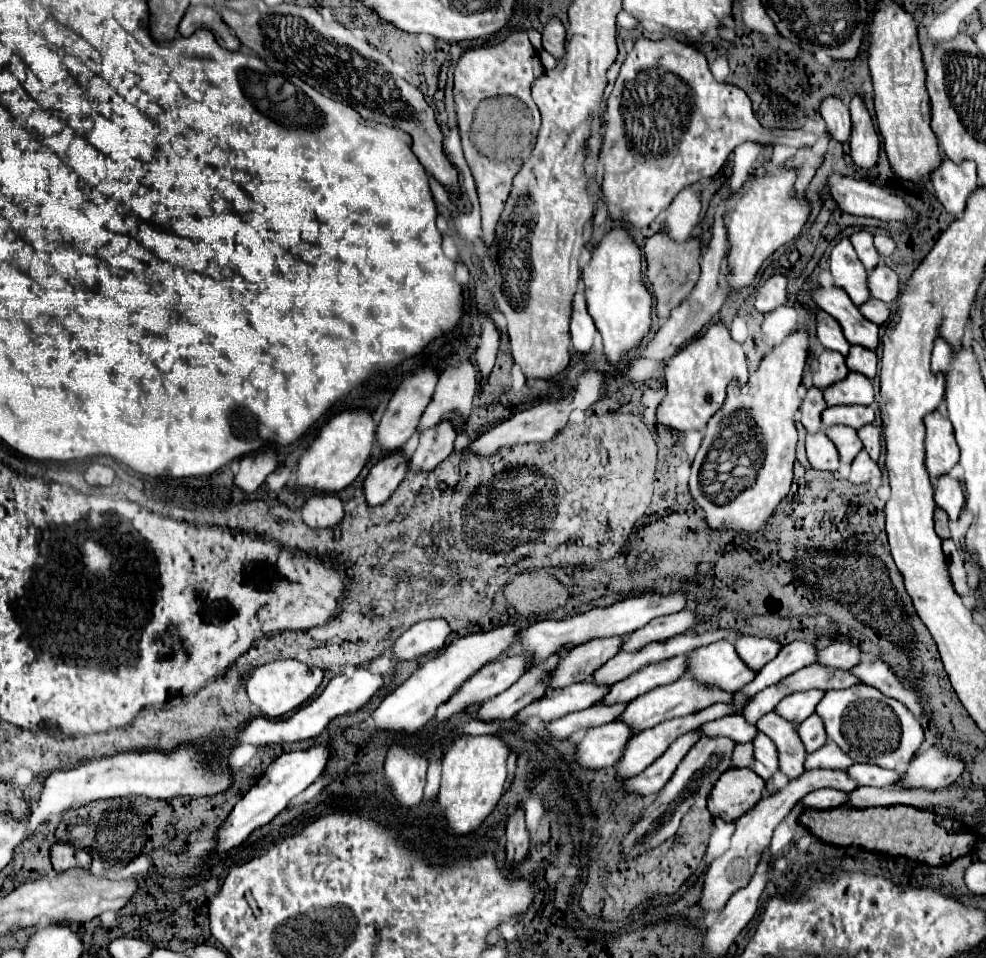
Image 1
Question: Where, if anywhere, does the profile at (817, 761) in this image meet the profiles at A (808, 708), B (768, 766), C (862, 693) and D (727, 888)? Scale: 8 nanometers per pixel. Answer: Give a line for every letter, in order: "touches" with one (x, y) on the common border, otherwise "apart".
A: apart
B: apart
C: touches (841, 749)
D: touches (826, 768)

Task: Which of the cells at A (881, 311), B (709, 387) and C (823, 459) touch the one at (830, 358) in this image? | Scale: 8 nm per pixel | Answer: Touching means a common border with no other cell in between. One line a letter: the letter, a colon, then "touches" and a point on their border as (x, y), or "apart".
A: apart
B: apart
C: apart

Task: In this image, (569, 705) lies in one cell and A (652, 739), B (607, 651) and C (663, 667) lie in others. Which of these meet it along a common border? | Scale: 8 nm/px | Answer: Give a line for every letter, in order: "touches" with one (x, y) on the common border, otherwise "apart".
A: apart
B: touches (569, 684)
C: touches (605, 695)

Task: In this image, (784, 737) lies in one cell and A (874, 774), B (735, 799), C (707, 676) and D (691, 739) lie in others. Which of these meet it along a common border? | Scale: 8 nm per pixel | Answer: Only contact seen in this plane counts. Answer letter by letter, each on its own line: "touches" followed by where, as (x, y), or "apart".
A: apart
B: apart
C: apart
D: apart

